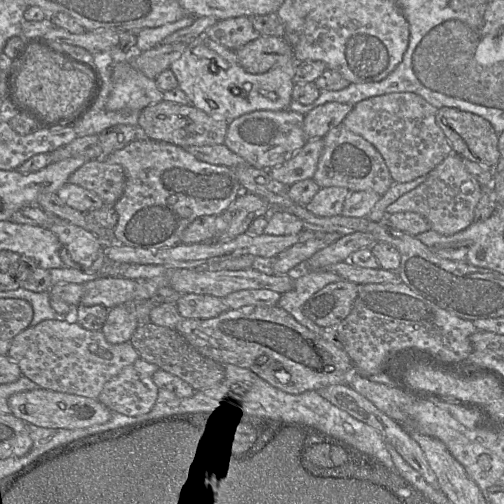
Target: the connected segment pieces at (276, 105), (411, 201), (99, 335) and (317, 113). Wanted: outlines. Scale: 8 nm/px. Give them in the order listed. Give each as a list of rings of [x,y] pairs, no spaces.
[[[200,36],[189,43],[181,57],[170,65],[170,69],[192,106],[211,117],[230,122],[253,111],[288,110],[293,100],[296,64],[292,53],[291,58],[281,60],[267,72],[250,74],[238,63],[235,51]]]
[[[451,153],[427,174],[422,184],[390,204],[386,213],[416,212],[427,220],[432,230],[442,235],[452,235],[474,222],[474,210],[484,189],[467,171],[463,158]]]
[[[70,319],[46,320],[28,327],[14,337],[8,358],[15,362],[22,376],[45,390],[97,399],[104,385],[139,355],[130,342],[112,344],[101,330],[90,331]]]
[[[328,102],[317,106],[305,115],[303,129],[308,140],[324,138],[328,132],[343,122],[353,105]]]

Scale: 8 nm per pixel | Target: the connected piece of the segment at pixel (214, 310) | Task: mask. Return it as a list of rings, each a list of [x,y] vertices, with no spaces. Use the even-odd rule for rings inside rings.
[[[192,293],[179,295],[175,304],[180,315],[187,319],[210,319],[229,309],[221,298]]]

